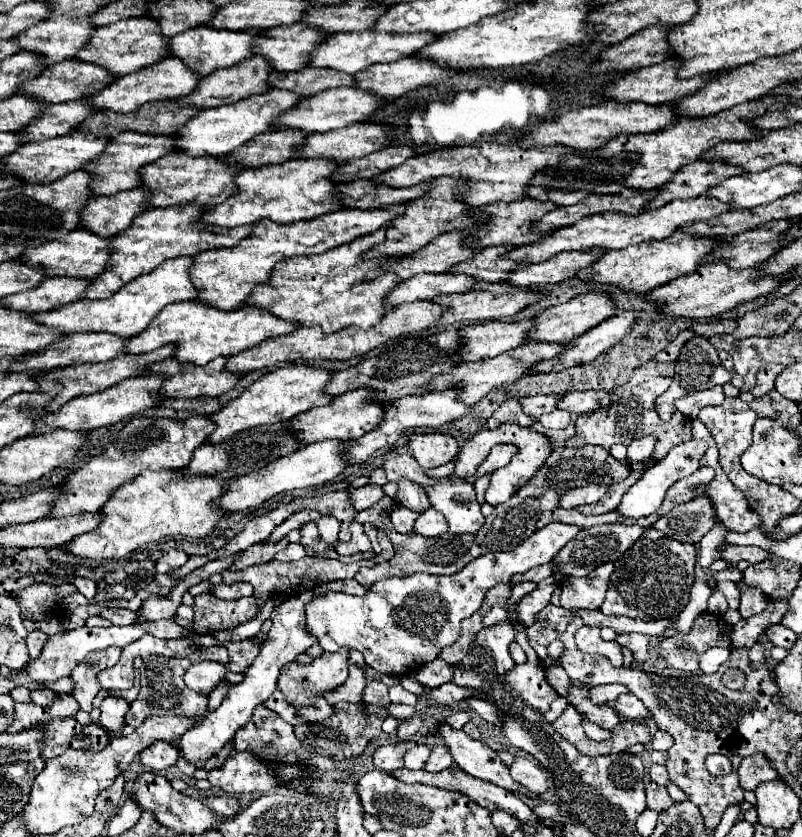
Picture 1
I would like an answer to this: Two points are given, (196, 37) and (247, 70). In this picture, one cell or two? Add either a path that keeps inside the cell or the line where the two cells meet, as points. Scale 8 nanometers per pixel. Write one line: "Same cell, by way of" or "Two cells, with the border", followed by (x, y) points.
Two cells, with the border (202, 77), (208, 76), (211, 72), (217, 71), (218, 69), (229, 68), (230, 65), (241, 63), (241, 60), (249, 59), (251, 54)

